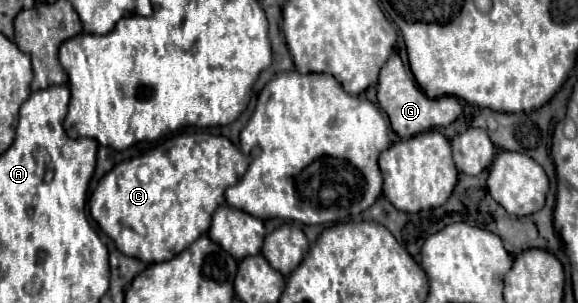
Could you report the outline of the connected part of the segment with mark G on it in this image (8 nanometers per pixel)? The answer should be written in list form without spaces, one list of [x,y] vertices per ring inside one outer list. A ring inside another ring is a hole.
[[[392,53],[390,59],[386,61],[386,65],[380,71],[378,103],[386,111],[394,133],[400,135],[402,139],[410,139],[418,133],[424,133],[424,131],[430,131],[430,129],[436,129],[436,127],[446,127],[452,121],[456,121],[456,117],[462,113],[462,107],[456,101],[456,97],[428,99],[422,93],[422,89],[418,87],[416,79],[406,71],[406,67],[404,67],[402,59],[398,57],[398,53]]]

